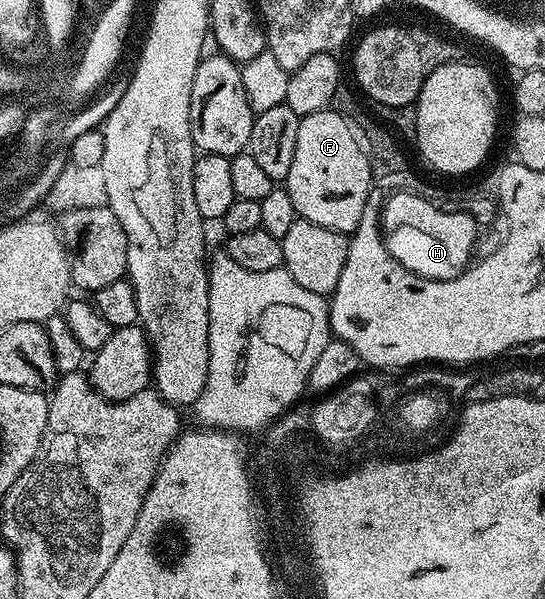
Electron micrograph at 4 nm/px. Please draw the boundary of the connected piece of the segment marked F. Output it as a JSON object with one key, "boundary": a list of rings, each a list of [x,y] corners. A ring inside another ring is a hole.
{"boundary":[[[329,109],[300,117],[298,141],[294,144],[294,162],[290,165],[286,190],[290,193],[290,201],[294,201],[294,209],[299,218],[351,236],[356,230],[358,221],[362,221],[362,209],[366,209],[366,197],[374,190],[374,176],[369,156],[353,124],[351,127],[336,111],[339,110]]]}

